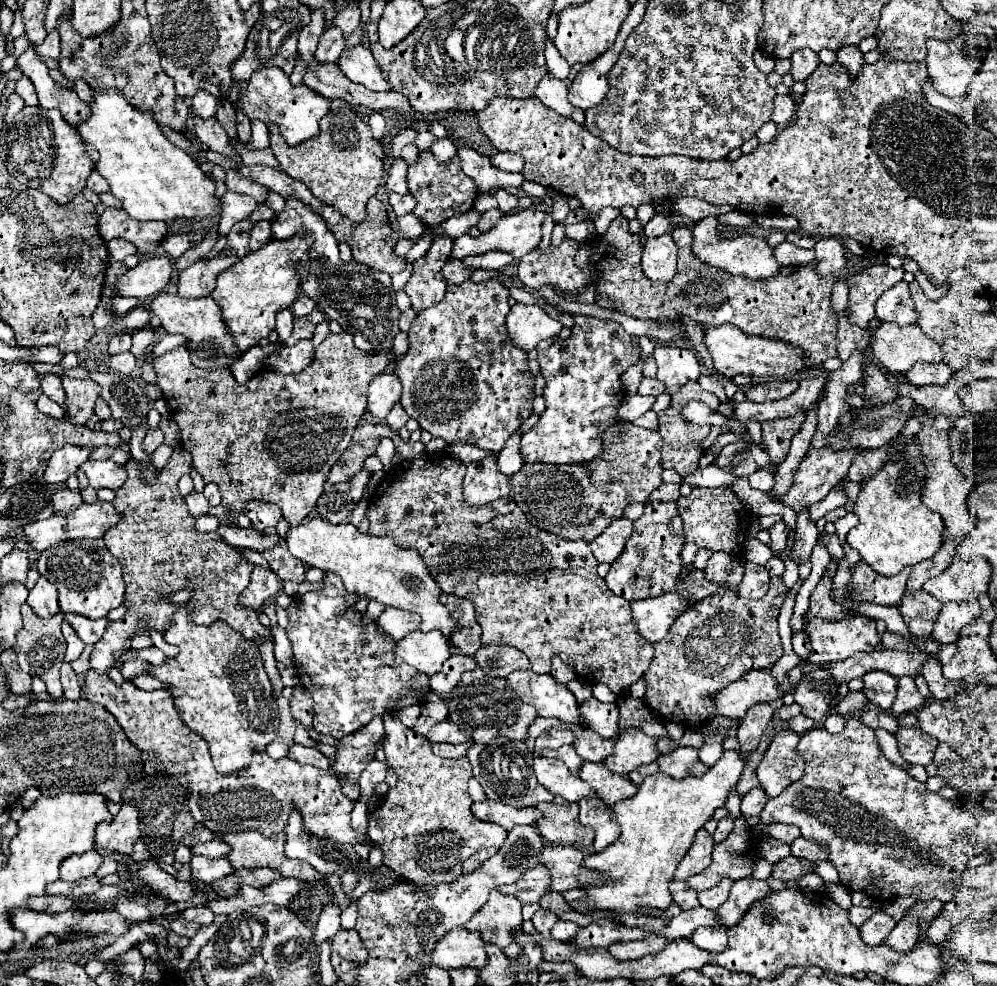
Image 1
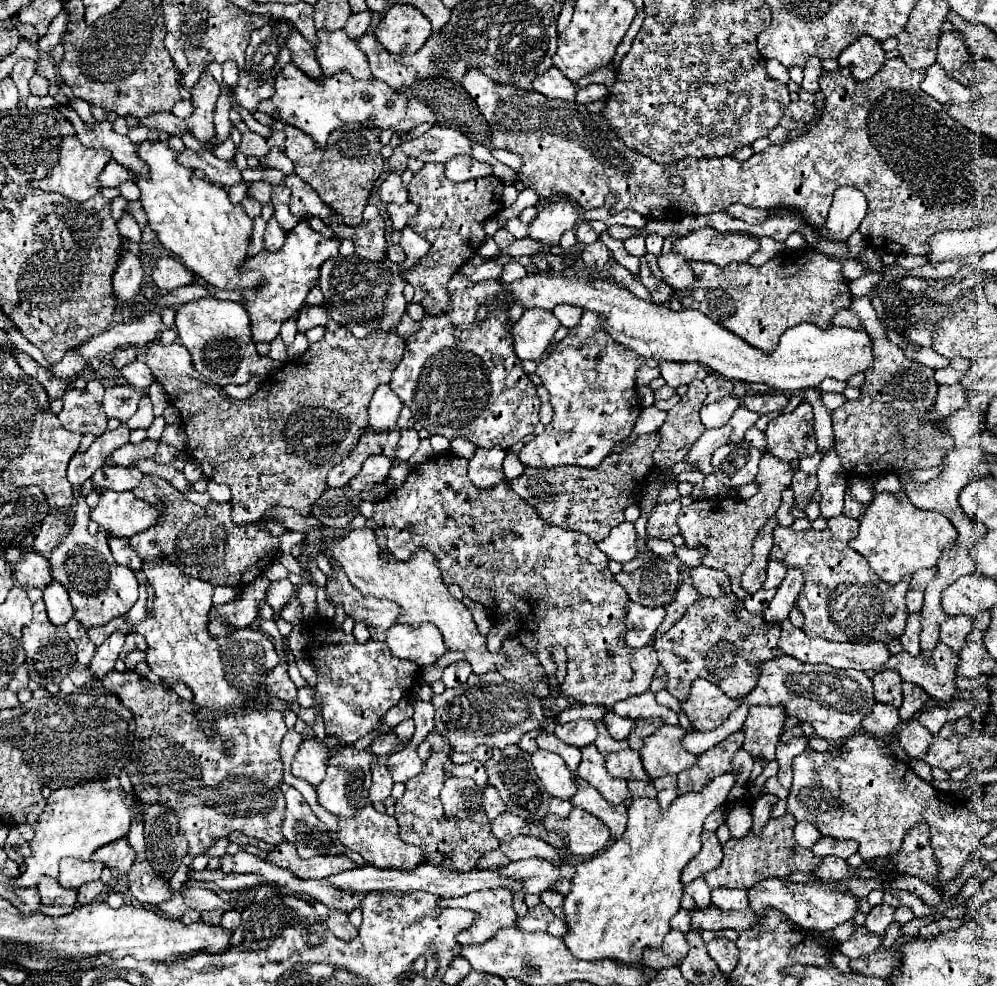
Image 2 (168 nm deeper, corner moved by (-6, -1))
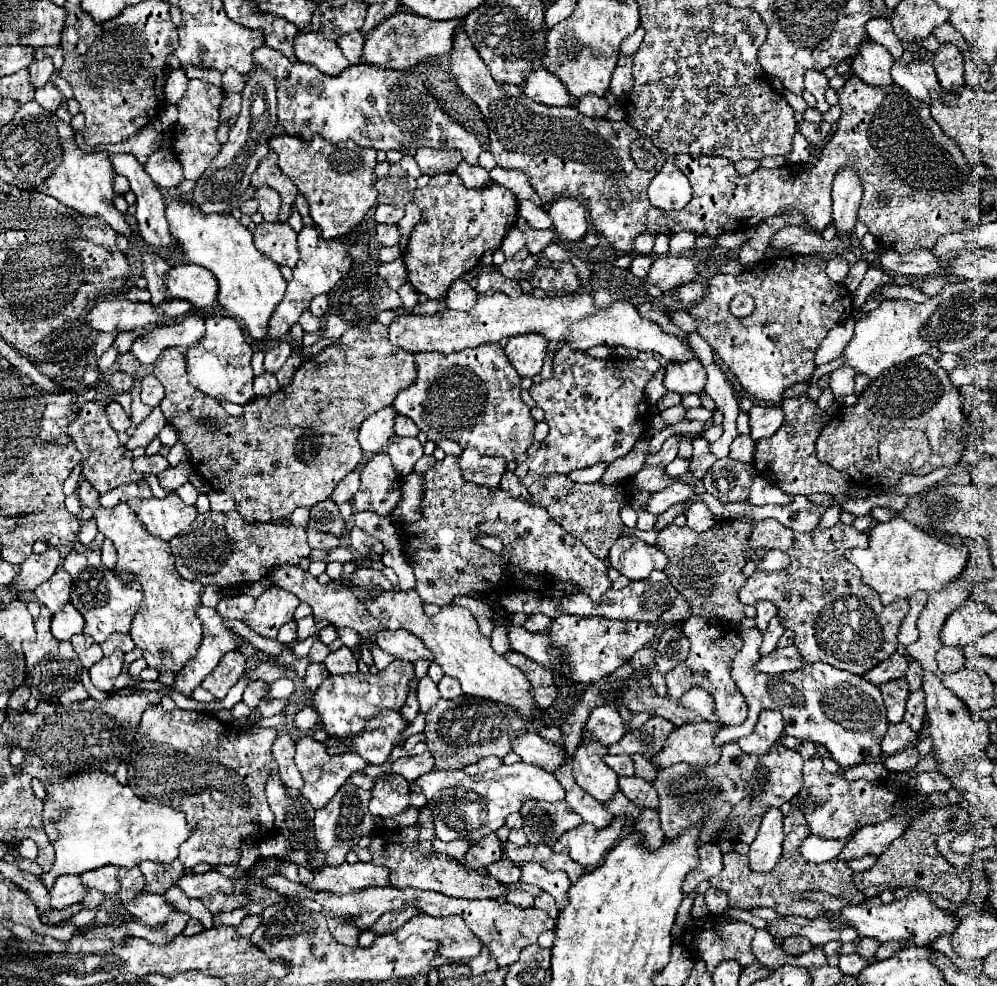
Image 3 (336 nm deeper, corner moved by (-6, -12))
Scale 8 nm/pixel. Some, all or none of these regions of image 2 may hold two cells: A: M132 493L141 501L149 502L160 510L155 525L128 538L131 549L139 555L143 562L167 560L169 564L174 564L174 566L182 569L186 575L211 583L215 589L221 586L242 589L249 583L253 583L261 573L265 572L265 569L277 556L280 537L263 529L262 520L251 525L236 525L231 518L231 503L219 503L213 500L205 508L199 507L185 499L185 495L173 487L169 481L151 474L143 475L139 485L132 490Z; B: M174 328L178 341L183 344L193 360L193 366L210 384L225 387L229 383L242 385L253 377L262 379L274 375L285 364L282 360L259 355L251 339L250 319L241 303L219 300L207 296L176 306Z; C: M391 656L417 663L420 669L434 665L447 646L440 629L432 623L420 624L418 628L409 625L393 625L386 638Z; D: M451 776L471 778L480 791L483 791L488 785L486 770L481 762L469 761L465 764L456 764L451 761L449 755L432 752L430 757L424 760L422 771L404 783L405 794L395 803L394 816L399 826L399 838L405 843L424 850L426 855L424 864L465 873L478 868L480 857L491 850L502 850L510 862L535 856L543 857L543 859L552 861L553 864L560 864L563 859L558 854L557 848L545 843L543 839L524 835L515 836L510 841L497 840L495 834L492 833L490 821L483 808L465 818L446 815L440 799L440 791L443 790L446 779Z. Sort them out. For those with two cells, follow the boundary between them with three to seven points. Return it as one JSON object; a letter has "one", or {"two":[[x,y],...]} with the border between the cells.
{"A":"one","B":"one","C":"one","D":"one"}

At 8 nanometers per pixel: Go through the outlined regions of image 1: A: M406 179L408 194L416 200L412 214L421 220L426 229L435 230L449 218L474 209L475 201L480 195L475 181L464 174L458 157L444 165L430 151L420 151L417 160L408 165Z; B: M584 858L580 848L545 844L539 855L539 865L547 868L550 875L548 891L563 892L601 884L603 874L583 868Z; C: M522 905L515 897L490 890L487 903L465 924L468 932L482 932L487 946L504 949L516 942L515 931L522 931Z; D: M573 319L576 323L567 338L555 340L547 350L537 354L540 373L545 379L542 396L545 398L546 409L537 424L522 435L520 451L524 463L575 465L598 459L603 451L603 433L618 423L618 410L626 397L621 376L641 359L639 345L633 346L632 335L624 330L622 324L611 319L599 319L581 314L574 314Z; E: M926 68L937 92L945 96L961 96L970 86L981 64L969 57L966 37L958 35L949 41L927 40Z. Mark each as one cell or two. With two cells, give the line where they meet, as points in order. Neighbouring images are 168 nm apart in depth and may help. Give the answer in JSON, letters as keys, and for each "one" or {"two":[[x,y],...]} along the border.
{"A":"one","B":"one","C":"one","D":"one","E":"one"}

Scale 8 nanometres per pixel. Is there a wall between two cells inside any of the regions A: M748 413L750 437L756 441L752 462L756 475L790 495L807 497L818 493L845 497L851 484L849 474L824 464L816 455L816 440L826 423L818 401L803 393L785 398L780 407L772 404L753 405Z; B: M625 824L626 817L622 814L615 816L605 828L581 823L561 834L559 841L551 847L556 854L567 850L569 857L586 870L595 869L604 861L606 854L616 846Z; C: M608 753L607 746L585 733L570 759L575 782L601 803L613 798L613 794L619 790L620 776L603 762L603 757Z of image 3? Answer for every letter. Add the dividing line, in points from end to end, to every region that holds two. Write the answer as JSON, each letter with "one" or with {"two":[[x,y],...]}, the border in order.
{"A":{"two":[[779,407],[782,409],[784,416],[782,423],[772,435],[760,437],[756,441]]},"B":"one","C":"one"}

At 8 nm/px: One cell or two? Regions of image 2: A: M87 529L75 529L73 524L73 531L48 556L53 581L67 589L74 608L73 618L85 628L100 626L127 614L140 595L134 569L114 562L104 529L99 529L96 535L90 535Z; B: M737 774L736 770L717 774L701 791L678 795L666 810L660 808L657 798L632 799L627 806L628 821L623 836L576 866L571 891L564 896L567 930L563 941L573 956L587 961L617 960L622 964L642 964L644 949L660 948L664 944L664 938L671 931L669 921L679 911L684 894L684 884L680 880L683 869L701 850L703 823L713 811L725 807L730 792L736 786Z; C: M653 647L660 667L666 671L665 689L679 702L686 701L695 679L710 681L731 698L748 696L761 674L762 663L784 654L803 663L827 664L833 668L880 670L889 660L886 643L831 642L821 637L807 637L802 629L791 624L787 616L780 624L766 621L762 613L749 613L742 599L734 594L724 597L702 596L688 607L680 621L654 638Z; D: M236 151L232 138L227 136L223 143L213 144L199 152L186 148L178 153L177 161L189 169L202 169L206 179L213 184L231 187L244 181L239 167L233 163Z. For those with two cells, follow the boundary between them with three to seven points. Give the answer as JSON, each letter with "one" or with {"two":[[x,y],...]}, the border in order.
{"A":"one","B":"one","C":{"two":[[780,624],[776,644],[782,653]]},"D":{"two":[[210,147],[209,149],[216,156],[232,161]]}}

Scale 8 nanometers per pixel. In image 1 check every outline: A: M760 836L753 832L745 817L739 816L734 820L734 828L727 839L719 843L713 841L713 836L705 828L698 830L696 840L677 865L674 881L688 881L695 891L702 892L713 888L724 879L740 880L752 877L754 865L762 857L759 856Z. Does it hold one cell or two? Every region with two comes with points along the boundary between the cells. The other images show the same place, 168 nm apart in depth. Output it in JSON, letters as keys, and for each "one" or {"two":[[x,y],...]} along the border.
{"A":{"two":[[716,843],[708,866],[699,873],[692,875],[688,880]]}}

